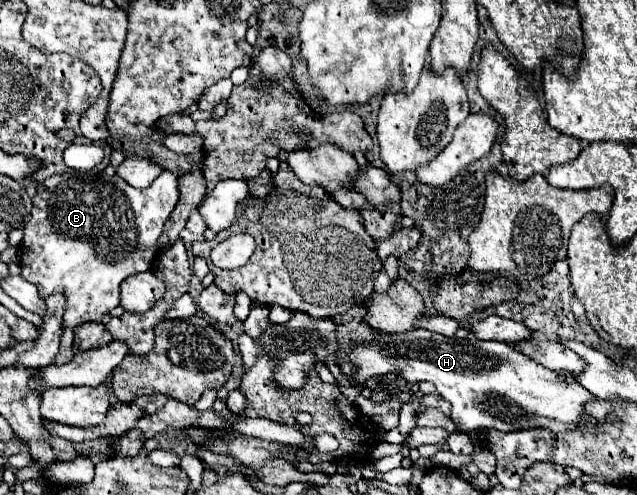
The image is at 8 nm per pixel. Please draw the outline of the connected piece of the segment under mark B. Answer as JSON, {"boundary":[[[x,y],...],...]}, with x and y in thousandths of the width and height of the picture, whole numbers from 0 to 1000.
{"boundary":[[[257,343],[232,380],[223,380],[223,384],[214,384],[207,380],[204,372],[198,372],[188,356],[166,356],[166,352],[148,352],[148,347],[100,347],[100,352],[85,352],[78,360],[72,360],[63,376],[60,376],[60,388],[57,396],[50,400],[53,408],[53,420],[50,420],[50,436],[44,444],[44,453],[38,457],[38,485],[35,485],[35,497],[31,497],[31,541],[35,541],[35,562],[41,562],[44,570],[50,570],[60,590],[63,590],[63,602],[72,606],[75,598],[82,594],[97,594],[104,602],[104,630],[100,630],[100,646],[97,646],[97,663],[119,663],[126,655],[135,655],[135,651],[160,651],[160,638],[166,638],[176,622],[182,622],[188,614],[188,574],[195,570],[195,562],[201,562],[204,554],[217,554],[217,549],[229,549],[235,545],[239,537],[239,525],[245,517],[245,489],[248,489],[248,477],[254,473],[254,461],[267,436],[267,428],[273,424],[276,408],[279,408],[279,356],[273,356],[270,347]]]}

